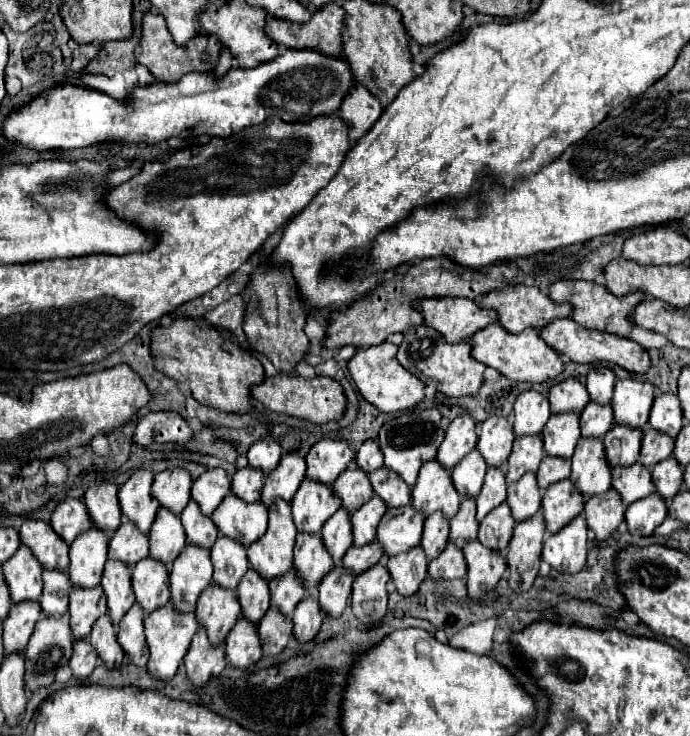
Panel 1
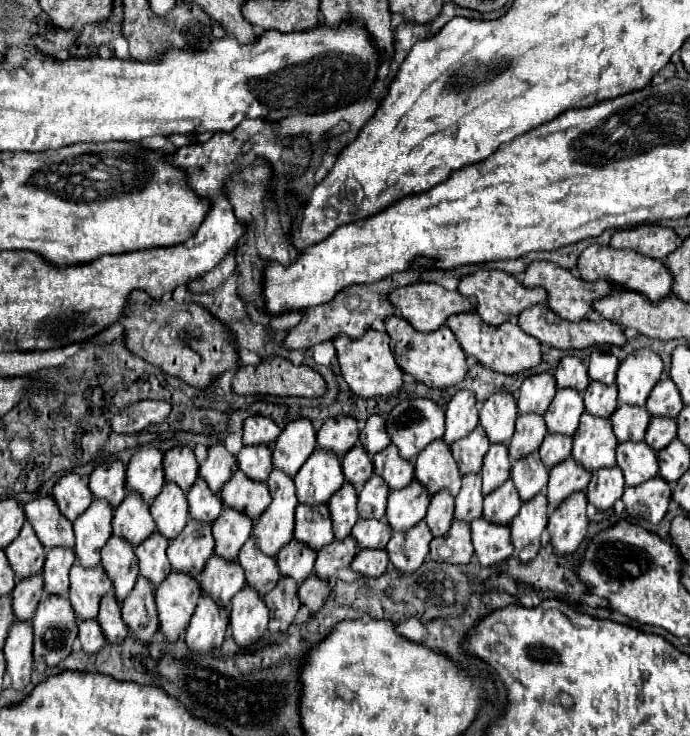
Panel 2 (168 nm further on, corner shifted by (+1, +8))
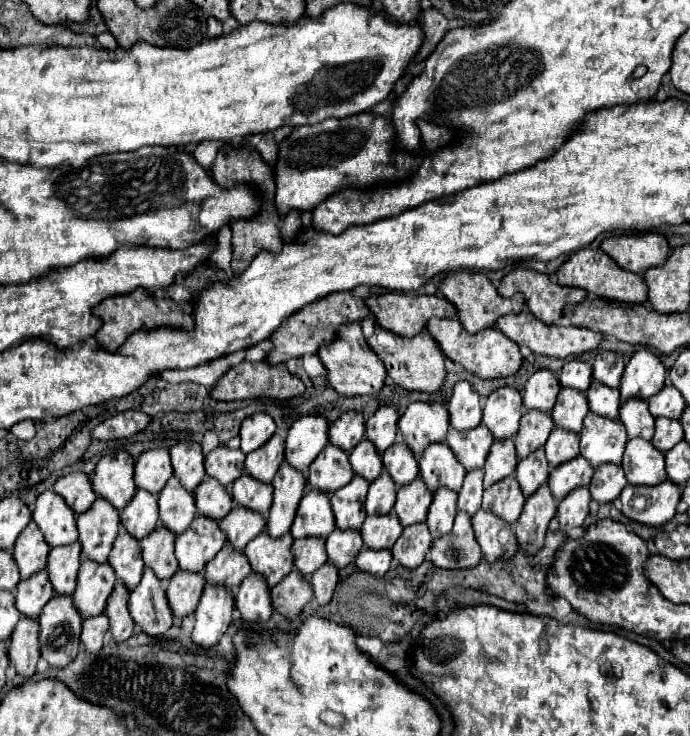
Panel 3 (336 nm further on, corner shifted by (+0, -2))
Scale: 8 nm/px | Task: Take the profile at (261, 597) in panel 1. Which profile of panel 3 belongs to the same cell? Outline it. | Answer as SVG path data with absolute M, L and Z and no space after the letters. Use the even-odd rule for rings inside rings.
M267 532L259 534L255 540L247 544L243 554L249 558L251 568L255 574L261 574L269 588L279 584L291 570L293 570L293 556L291 556L291 534L273 540Z

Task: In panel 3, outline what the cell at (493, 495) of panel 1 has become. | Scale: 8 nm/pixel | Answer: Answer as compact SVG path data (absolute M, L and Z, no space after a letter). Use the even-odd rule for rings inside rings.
M501 440L501 442L493 442L491 452L487 456L485 462L485 482L483 488L491 488L491 484L511 476L515 472L517 466L517 454L515 454L515 446L513 440Z

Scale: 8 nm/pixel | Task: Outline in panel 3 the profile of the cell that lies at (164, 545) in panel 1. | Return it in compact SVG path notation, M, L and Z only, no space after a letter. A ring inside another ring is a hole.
M171 476L159 494L159 520L161 526L171 528L175 536L185 532L195 518L195 498L187 492L181 482Z

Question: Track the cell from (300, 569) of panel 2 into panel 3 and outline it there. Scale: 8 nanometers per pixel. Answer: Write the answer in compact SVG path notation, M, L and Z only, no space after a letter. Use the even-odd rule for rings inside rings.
M321 538L293 540L291 552L293 552L293 570L297 570L303 576L311 576L327 562L325 540Z

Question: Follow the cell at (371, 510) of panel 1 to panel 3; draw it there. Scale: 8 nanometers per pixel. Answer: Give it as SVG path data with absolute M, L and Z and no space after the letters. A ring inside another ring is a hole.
M383 472L377 480L369 484L367 500L365 500L365 510L367 516L383 516L389 514L393 504L395 504L395 484L387 472Z

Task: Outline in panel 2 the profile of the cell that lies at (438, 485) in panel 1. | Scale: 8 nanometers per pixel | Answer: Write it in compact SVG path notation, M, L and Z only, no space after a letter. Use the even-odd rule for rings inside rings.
M444 440L430 442L422 454L416 458L416 480L428 488L430 494L436 494L442 488L448 488L452 496L460 490L460 472L456 460L450 454L450 446Z

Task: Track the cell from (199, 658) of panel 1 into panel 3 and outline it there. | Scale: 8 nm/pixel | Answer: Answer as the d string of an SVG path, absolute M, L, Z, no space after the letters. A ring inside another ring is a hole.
M209 586L203 590L195 612L195 628L191 640L199 648L215 646L227 632L233 614L233 594L225 588Z

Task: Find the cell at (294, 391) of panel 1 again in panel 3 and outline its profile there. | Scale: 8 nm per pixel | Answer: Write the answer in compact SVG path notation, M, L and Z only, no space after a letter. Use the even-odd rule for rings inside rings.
M241 362L237 366L233 366L219 382L217 386L211 390L211 398L215 400L247 400L247 398L275 398L275 400L287 400L287 398L295 398L301 396L305 392L305 384L297 378L291 376L291 372L287 370L285 364L277 364L271 366L267 362Z

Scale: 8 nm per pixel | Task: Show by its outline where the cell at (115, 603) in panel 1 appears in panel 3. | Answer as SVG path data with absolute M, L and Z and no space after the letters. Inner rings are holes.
M121 530L109 554L109 564L115 570L117 578L123 580L127 590L137 588L143 574L143 558L139 542Z

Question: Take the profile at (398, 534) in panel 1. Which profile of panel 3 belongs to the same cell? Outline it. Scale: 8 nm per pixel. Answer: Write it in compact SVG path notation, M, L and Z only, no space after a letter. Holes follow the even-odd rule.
M421 478L413 480L407 486L401 486L397 490L397 502L395 502L395 514L401 526L405 528L417 522L425 522L431 500L433 500L433 494L429 492L429 488L425 488Z

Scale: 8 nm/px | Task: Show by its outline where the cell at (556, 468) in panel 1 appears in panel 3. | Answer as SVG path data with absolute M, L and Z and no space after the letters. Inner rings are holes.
M553 428L545 444L545 454L553 468L577 458L579 456L579 436L573 432L565 432L561 428Z

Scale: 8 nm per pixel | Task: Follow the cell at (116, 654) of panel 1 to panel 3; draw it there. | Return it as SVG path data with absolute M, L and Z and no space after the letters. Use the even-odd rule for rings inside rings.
M117 580L109 600L107 600L107 618L109 618L109 632L115 642L125 642L133 634L133 620L127 610L129 590L121 580Z

